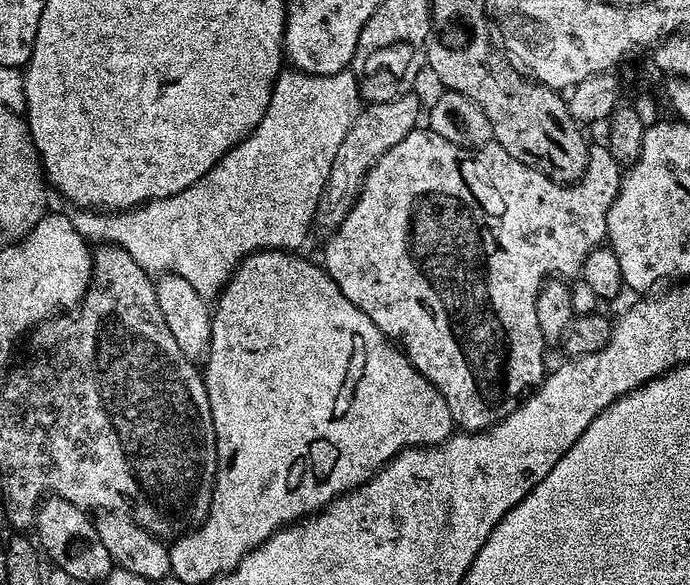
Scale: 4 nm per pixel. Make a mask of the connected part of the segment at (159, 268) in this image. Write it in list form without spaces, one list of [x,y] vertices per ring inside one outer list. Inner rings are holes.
[[[299,70],[281,71],[280,75],[276,77],[276,86],[272,90],[272,97],[270,98],[268,109],[262,118],[262,122],[258,122],[256,129],[244,140],[241,140],[240,143],[235,144],[206,175],[198,178],[198,182],[194,182],[189,188],[182,190],[178,194],[167,196],[164,200],[149,200],[147,204],[142,204],[135,208],[116,210],[108,215],[73,215],[72,225],[74,226],[74,230],[78,230],[78,234],[82,234],[85,240],[89,242],[116,244],[122,250],[126,250],[130,254],[130,258],[134,258],[134,262],[138,262],[138,266],[142,266],[149,274],[172,273],[174,275],[181,275],[182,278],[186,278],[187,282],[190,282],[191,286],[194,286],[194,290],[200,296],[203,298],[214,298],[219,295],[220,289],[228,283],[228,278],[235,272],[236,265],[246,259],[247,256],[251,256],[252,253],[261,250],[299,249],[299,244],[303,242],[304,235],[308,232],[308,224],[310,228],[310,225],[315,219],[318,198],[322,194],[324,187],[328,185],[330,166],[334,166],[334,154],[338,154],[338,146],[342,146],[342,138],[346,138],[346,130],[350,130],[350,126],[354,122],[354,118],[359,114],[361,107],[360,83],[356,81],[356,77],[351,71],[334,72],[328,76],[316,76]]]

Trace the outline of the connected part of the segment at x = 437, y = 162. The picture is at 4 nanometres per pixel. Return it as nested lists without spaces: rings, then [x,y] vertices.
[[[431,130],[420,131],[406,134],[398,146],[390,146],[390,150],[386,150],[386,154],[374,162],[349,213],[329,235],[332,237],[324,248],[322,264],[338,290],[342,290],[342,294],[346,294],[346,298],[350,298],[350,302],[354,302],[354,306],[358,306],[358,310],[362,310],[362,314],[366,314],[366,318],[370,318],[370,322],[374,322],[374,326],[378,326],[378,330],[382,330],[389,340],[399,345],[408,361],[435,386],[442,398],[446,398],[453,421],[463,431],[482,432],[506,418],[506,414],[514,411],[520,401],[544,379],[546,341],[538,326],[538,290],[546,278],[575,277],[586,254],[605,243],[608,234],[606,218],[614,198],[620,192],[622,164],[603,143],[593,143],[589,147],[588,161],[580,179],[572,184],[559,184],[546,178],[546,174],[538,174],[538,170],[530,170],[530,166],[518,162],[518,158],[510,158],[510,154],[506,154],[506,150],[502,150],[495,142],[483,146],[465,146],[447,140],[447,135]]]

